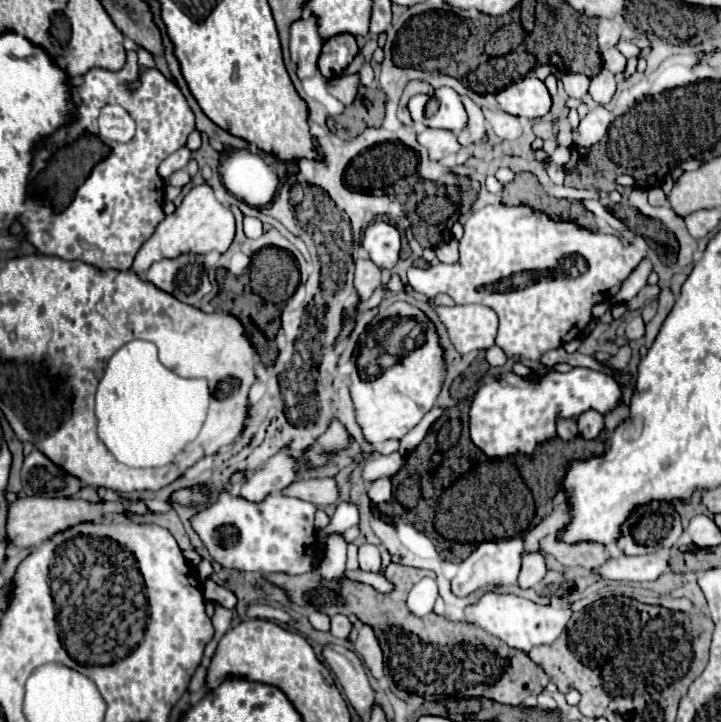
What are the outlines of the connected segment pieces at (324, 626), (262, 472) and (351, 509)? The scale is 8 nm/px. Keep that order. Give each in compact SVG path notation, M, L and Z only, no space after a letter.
M310 613L308 621L312 623L314 629L318 631L328 631L330 629L330 617L326 617L324 613Z
M284 447L244 481L240 495L254 503L262 501L268 493L282 491L284 487L288 487L296 479L296 473L298 461L296 457L292 457L290 447Z
M342 501L342 503L338 503L336 513L330 519L330 525L326 525L324 529L318 531L320 543L324 543L324 539L330 533L344 533L348 527L358 525L358 521L360 521L360 515L358 515L358 505L354 501Z

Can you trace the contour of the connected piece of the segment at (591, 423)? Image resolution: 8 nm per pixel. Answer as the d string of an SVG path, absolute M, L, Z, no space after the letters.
M590 409L578 417L578 431L584 439L596 439L602 429L604 429L604 419L600 413L594 413Z

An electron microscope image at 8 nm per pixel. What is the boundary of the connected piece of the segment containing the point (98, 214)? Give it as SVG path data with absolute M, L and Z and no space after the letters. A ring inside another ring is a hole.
M130 49L128 51L128 61L120 71L106 71L106 69L90 69L84 75L84 81L80 85L74 85L70 89L70 101L74 101L76 107L76 137L82 131L94 133L98 137L98 111L102 109L102 105L106 103L118 103L122 105L138 123L136 135L134 139L130 139L128 143L114 143L114 141L106 141L106 145L110 147L110 155L108 159L104 159L102 163L98 163L90 177L78 187L76 197L72 199L72 203L56 213L50 207L50 201L46 195L34 195L32 205L26 205L26 209L20 215L20 223L24 227L24 235L26 241L30 241L40 253L44 255L56 255L62 259L78 259L84 263L90 263L98 269L118 269L118 271L128 271L138 249L142 247L142 243L154 233L156 225L166 217L162 203L164 203L164 179L158 175L158 165L160 161L164 161L168 155L172 155L174 151L178 151L180 147L186 145L188 135L194 131L194 113L190 111L186 97L180 93L180 89L168 81L158 69L146 69L144 73L140 73L140 65L138 65L138 57L136 51ZM132 79L140 79L140 87L136 91L128 91L128 87L124 85L126 81Z

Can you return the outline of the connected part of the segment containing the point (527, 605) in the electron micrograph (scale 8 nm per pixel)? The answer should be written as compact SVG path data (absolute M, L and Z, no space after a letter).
M490 591L476 605L468 607L466 611L472 615L474 623L480 625L484 631L502 639L510 647L528 653L536 645L554 643L558 639L558 635L562 633L562 629L566 627L572 611L564 599L560 599L560 601L562 601L560 607L556 607L554 603L552 605L536 605L536 603L516 597L516 595L502 595L502 593Z

